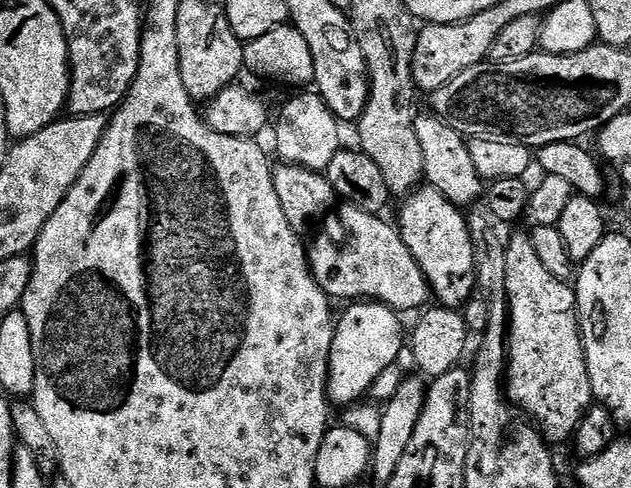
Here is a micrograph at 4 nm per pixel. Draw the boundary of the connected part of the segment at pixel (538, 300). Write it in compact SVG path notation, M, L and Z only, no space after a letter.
M529 231L515 234L505 241L506 303L508 305L508 363L504 368L504 391L511 404L519 410L526 408L525 415L540 429L547 441L569 441L574 429L592 407L594 395L588 382L586 355L582 349L582 330L578 326L578 300L567 281L548 274L544 262L540 262L532 247Z

